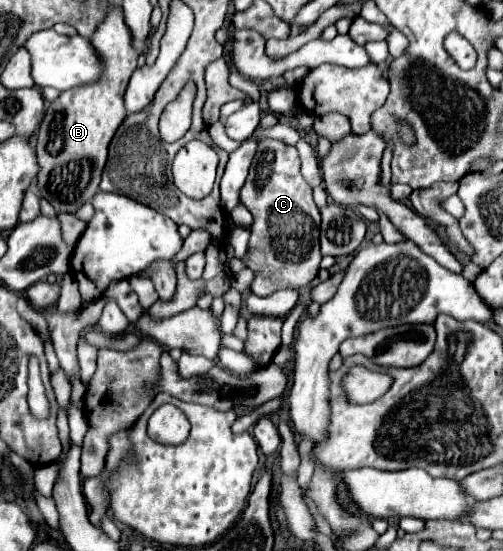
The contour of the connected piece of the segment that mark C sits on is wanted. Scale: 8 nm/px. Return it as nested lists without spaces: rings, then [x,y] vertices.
[[[261,140],[245,186],[241,188],[241,204],[245,204],[255,218],[249,228],[249,256],[245,254],[243,264],[257,272],[251,286],[251,292],[257,296],[269,296],[283,288],[301,288],[319,272],[321,216],[313,202],[313,188],[301,176],[299,166],[297,148],[279,140]]]

